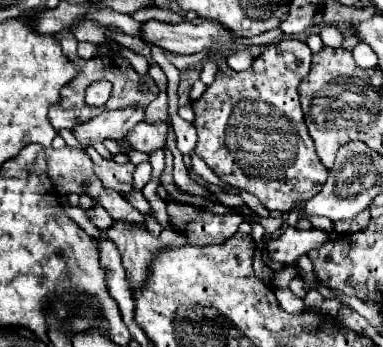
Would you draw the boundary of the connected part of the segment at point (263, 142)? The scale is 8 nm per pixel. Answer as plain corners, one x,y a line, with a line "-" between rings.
283,38
269,44
265,52
253,60
253,66
245,72
235,72
227,64
219,64
217,80
207,86
201,98
191,102
191,108
195,112
193,124
199,136
195,154
227,184
255,194
267,210
289,212
295,202
309,200
311,196
319,194
327,180
327,168
323,168
323,164
319,164
319,158
315,156
313,140
307,132
297,94
297,88
307,76
309,66
309,46
301,40

